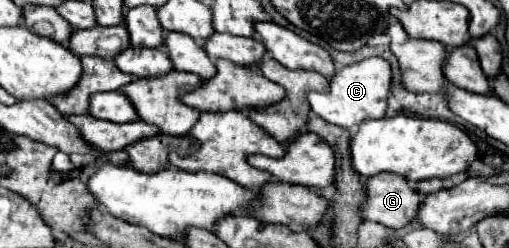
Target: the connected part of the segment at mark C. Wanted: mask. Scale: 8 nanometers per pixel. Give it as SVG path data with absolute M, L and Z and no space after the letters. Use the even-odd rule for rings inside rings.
M371 57L353 65L347 65L337 71L331 79L329 93L311 91L307 95L311 111L323 117L325 121L339 125L343 129L359 127L367 119L385 119L387 117L387 97L391 93L391 65L381 57Z

